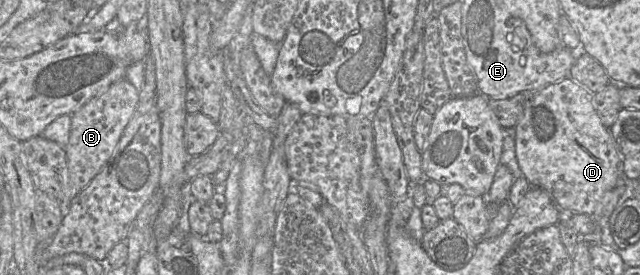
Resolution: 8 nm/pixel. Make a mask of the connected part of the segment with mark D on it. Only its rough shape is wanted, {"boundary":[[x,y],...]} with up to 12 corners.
{"boundary":[[570,76],[528,96],[522,175],[592,216],[622,156]]}

